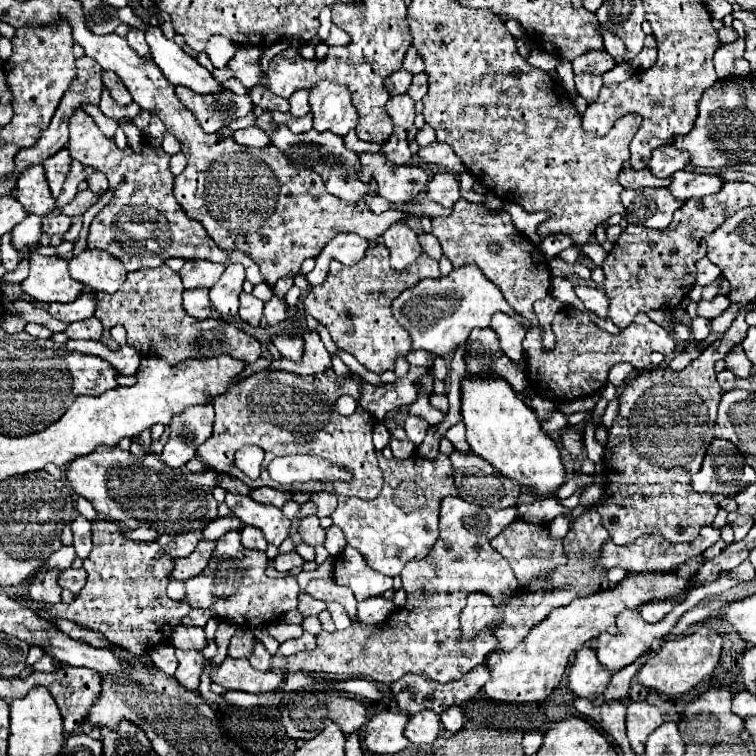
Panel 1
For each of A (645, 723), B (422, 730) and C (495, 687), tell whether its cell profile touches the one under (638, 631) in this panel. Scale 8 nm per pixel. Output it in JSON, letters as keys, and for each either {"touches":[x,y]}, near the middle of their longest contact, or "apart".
{"A":"apart","B":"apart","C":{"touches":[608,632]}}

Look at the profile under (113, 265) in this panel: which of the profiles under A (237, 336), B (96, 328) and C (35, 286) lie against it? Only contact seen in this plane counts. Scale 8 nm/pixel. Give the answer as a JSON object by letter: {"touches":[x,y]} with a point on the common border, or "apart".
{"A":{"touches":[117,289]},"B":"apart","C":{"touches":[71,275]}}

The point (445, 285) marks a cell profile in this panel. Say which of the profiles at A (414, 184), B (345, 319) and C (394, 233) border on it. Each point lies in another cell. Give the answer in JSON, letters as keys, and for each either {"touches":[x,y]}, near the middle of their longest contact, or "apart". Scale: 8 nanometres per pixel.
{"A":"apart","B":{"touches":[421,280]},"C":"apart"}

